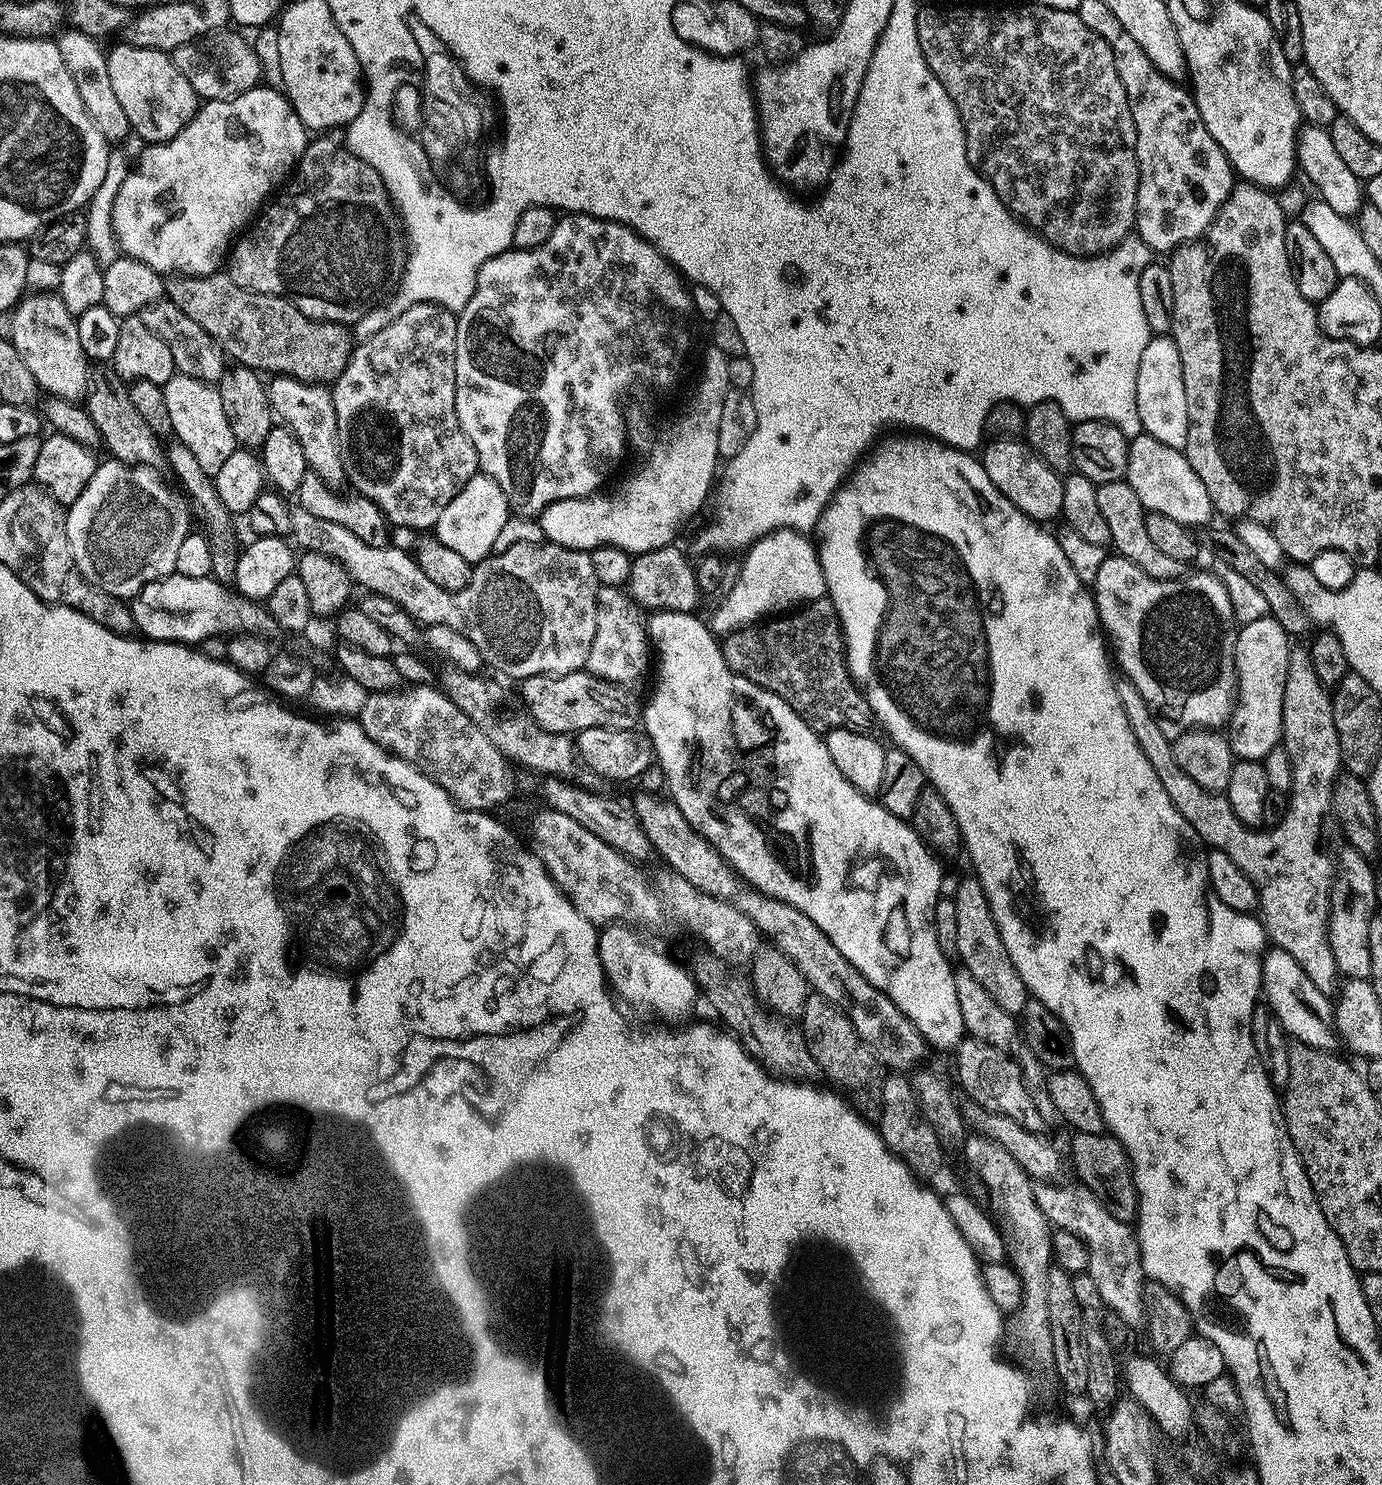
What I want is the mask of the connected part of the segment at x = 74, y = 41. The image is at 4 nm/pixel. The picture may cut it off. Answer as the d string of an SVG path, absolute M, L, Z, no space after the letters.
M75 30L67 31L59 33L61 36L58 36L58 43L62 62L66 62L66 70L70 70L74 86L78 86L78 98L82 98L82 106L86 106L94 126L98 126L105 140L115 142L126 139L130 136L132 127L126 118L126 113L122 111L121 104L118 103L117 96L114 95L114 86L110 83L108 58L105 49L100 49L101 41Z

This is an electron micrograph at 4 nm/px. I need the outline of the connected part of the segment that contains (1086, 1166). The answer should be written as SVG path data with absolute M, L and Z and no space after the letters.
M1107 1131L1090 1133L1076 1132L1072 1140L1072 1168L1076 1171L1075 1179L1102 1202L1102 1206L1118 1222L1132 1224L1136 1218L1136 1187L1132 1177L1132 1166L1124 1147L1116 1141L1115 1136Z

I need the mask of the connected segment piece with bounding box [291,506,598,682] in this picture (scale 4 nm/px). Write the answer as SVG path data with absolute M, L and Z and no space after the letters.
M299 506L292 508L292 535L291 539L297 545L301 544L304 552L317 552L318 554L326 554L326 558L334 558L346 570L346 574L352 580L353 585L360 584L368 594L385 596L390 598L400 608L406 610L406 614L411 616L417 625L427 626L429 624L441 624L442 626L450 626L450 630L458 630L458 634L462 634L465 638L470 638L470 642L474 642L474 646L478 649L481 661L485 665L488 664L492 668L497 668L501 672L499 675L513 676L516 682L523 682L528 676L565 676L571 672L579 672L587 665L588 655L590 654L590 646L594 642L594 626L596 625L596 590L597 582L594 578L594 562L592 561L591 551L583 552L582 550L574 550L567 548L561 544L553 544L551 542L533 542L527 540L521 544L510 546L510 550L487 556L481 560L479 564L472 569L472 577L467 588L451 592L450 590L442 590L442 586L438 586L434 582L430 582L430 578L426 578L426 574L422 574L422 566L416 561L415 555L409 554L403 548L395 546L370 546L366 542L362 542L362 538L358 538L355 534L346 530L346 526L338 526L338 522L326 522L326 518L318 518L318 514L310 514L310 510Z

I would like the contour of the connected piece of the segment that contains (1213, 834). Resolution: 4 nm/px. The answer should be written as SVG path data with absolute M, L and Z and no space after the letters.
M1293 647L1288 654L1286 690L1282 694L1282 746L1286 754L1290 754L1292 788L1286 793L1286 814L1267 830L1247 828L1234 814L1234 810L1230 810L1227 795L1203 788L1198 782L1194 782L1194 778L1190 778L1190 774L1186 774L1186 770L1182 770L1182 766L1178 766L1178 762L1174 762L1172 741L1166 738L1166 734L1162 734L1162 726L1158 726L1146 702L1142 702L1142 694L1138 694L1138 690L1127 678L1117 679L1116 689L1122 702L1122 710L1126 710L1126 722L1130 722L1130 730L1134 730L1138 746L1142 746L1142 754L1146 754L1150 766L1154 766L1154 774L1158 774L1158 782L1162 782L1162 790L1170 794L1170 802L1176 807L1178 814L1182 814L1182 818L1186 818L1186 822L1194 826L1204 845L1217 852L1230 854L1230 859L1236 863L1238 870L1242 870L1242 874L1246 874L1246 878L1254 882L1258 916L1263 923L1267 939L1275 947L1286 950L1286 954L1290 954L1290 958L1294 958L1294 962L1298 962L1298 966L1306 970L1306 978L1310 978L1310 982L1314 982L1318 990L1326 994L1331 993L1332 983L1334 988L1338 980L1334 954L1330 954L1328 941L1328 906L1334 883L1334 860L1330 852L1328 856L1327 850L1324 849L1324 827L1330 824L1332 786L1342 771L1342 761L1338 730L1334 730L1332 698L1329 689L1320 681L1314 670L1314 662L1307 647Z

